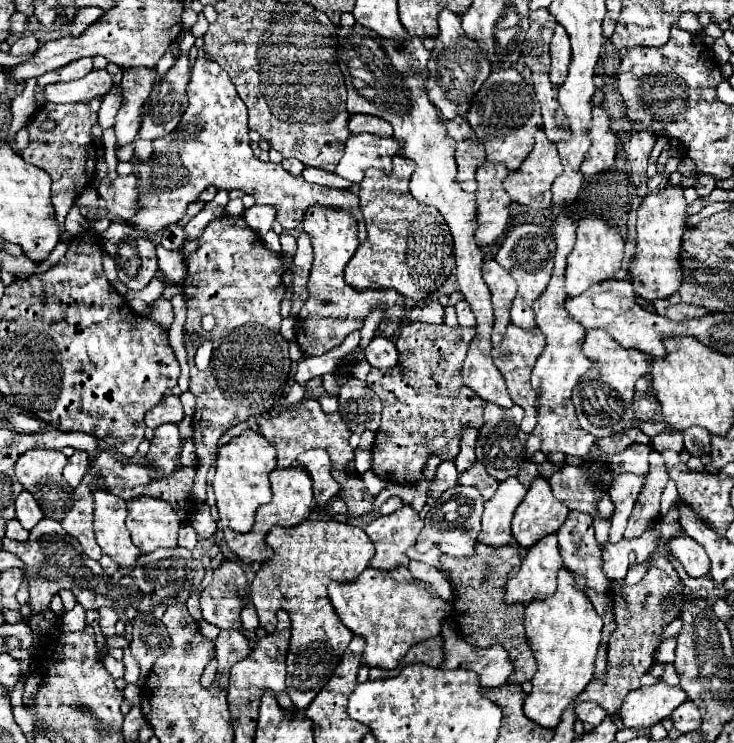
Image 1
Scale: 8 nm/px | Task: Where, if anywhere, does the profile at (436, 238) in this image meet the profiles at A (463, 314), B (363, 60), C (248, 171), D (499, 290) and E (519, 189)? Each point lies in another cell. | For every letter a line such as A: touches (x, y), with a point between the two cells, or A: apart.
A: apart
B: touches (432, 206)
C: touches (361, 217)
D: apart
E: apart

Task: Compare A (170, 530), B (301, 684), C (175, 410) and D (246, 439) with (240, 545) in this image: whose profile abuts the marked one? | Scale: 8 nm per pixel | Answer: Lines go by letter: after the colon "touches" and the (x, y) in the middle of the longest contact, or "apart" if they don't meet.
A: apart
B: touches (270, 546)
C: apart
D: touches (238, 531)

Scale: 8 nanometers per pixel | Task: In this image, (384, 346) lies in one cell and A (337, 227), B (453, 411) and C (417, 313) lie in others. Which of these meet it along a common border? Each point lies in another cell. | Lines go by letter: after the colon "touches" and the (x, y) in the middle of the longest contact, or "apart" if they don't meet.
A: touches (384, 335)
B: touches (396, 361)
C: apart

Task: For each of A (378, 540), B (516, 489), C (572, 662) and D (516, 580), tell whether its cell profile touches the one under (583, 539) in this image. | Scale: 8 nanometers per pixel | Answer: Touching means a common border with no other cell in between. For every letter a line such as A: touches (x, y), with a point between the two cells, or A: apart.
A: apart
B: apart
C: touches (569, 570)
D: touches (558, 549)

